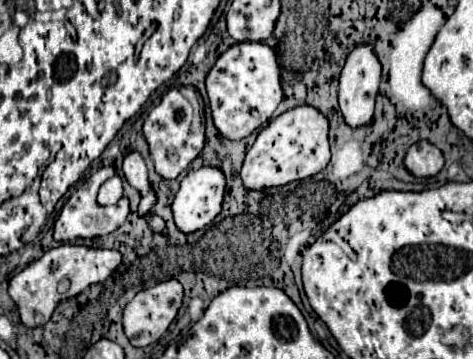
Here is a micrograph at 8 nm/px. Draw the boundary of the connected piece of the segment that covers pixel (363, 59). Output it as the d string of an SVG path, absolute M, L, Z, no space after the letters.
M358 44L346 58L346 66L342 68L340 74L340 90L338 90L338 100L340 100L340 110L348 126L358 128L370 122L374 114L374 100L378 94L380 86L380 76L382 76L382 64L378 56L374 54L372 44Z

